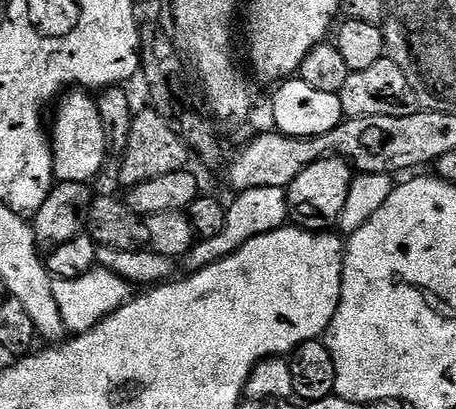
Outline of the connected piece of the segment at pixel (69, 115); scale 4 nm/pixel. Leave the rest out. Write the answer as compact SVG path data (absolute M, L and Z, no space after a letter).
M72 89L61 94L55 104L56 116L50 119L52 174L62 183L91 184L92 178L103 169L104 159L109 158L102 117L98 117L96 99L88 95L91 94L84 89Z

